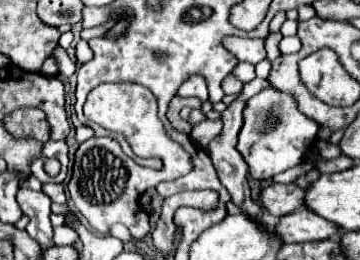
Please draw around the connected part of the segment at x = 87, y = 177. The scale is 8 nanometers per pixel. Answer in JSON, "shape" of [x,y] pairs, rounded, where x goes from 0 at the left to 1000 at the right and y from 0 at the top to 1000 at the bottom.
{"shape":[[[253,527],[219,558],[203,627],[203,673],[192,696],[192,750],[214,812],[247,850],[281,904],[303,896],[314,858],[342,858],[369,919],[397,919],[414,896],[414,827],[392,804],[386,765],[403,735],[458,696],[453,650],[408,650],[353,604],[314,527]]]}

